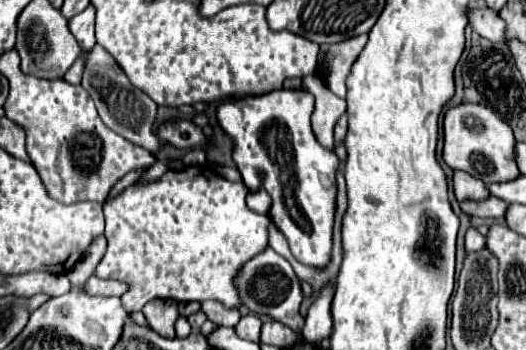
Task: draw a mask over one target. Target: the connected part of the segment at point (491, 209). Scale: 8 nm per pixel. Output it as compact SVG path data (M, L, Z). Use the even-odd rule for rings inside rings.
M491 198L491 200L485 200L483 206L475 206L477 202L461 202L461 210L467 212L469 216L483 216L483 218L501 218L507 214L507 208L509 204L499 200L499 198Z

